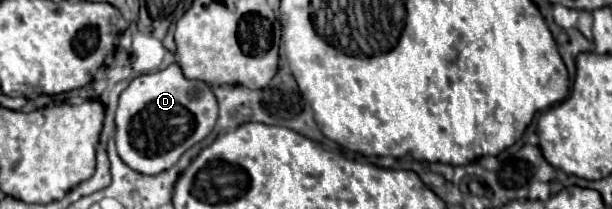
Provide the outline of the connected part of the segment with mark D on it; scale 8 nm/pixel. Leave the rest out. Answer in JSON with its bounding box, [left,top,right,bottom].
[116,63,218,175]

